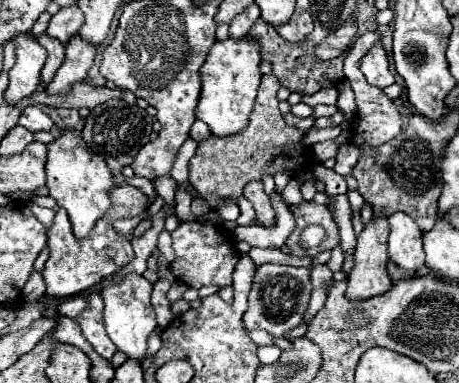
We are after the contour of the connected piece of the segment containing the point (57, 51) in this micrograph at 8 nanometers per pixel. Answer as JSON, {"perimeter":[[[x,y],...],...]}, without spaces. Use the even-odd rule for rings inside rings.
{"perimeter":[[[44,33],[38,37],[38,41],[40,41],[40,43],[46,47],[46,51],[48,51],[48,59],[46,59],[44,67],[42,67],[42,83],[48,85],[48,83],[52,81],[54,73],[58,71],[58,67],[60,67],[62,61],[64,61],[64,45],[62,45],[60,41],[54,41],[54,37],[46,37]]]}

